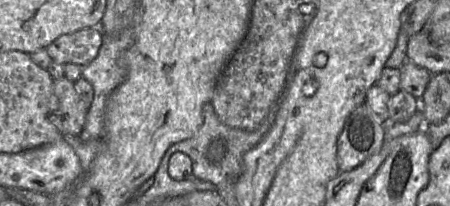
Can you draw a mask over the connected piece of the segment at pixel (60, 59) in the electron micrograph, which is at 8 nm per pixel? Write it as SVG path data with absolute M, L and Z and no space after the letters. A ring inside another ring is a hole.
M90 27L67 33L56 38L47 48L52 62L88 65L98 54L102 44L100 28Z

